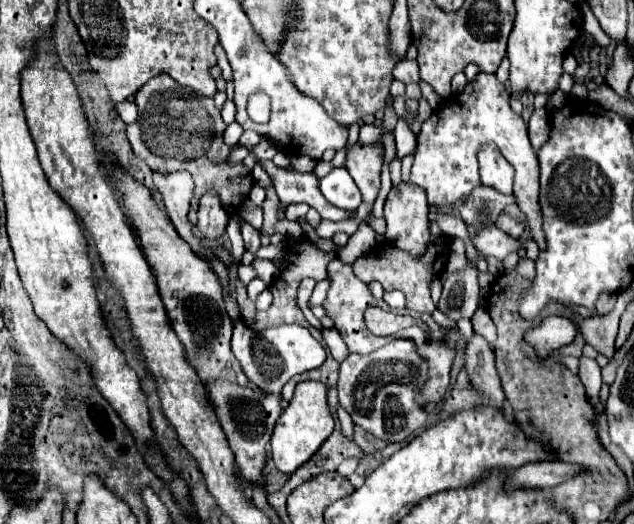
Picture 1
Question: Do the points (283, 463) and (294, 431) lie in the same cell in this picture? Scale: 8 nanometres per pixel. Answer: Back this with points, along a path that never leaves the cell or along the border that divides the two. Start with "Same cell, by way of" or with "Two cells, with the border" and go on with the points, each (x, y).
Same cell, by way of (292, 447)

